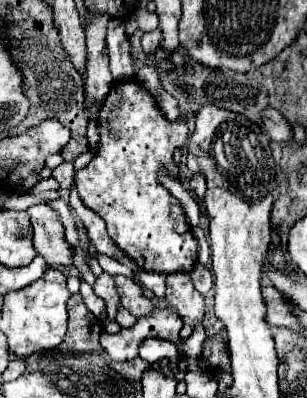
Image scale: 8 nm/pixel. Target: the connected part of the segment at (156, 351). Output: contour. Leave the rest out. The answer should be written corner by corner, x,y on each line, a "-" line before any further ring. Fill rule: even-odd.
148,338
144,346
140,346
140,356
148,360
150,364
156,364
160,360
168,360
174,370
178,370
178,348
174,342
162,340
162,338

